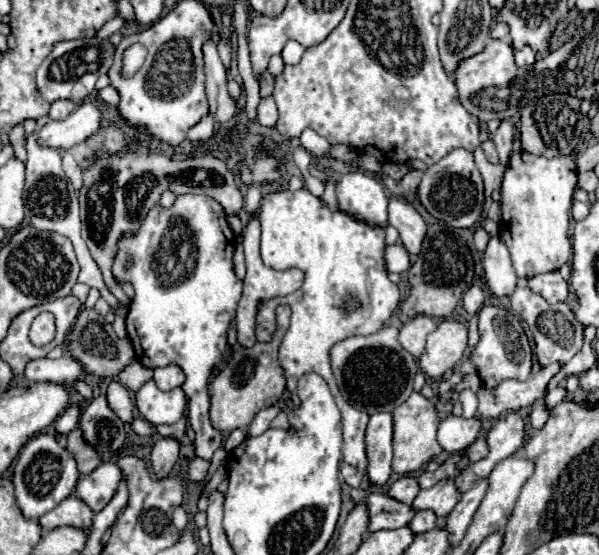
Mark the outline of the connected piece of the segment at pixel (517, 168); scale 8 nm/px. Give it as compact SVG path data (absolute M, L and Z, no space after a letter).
M519 150L511 156L501 186L499 238L509 248L511 262L519 278L553 272L569 262L569 212L575 188L577 166L573 156L557 156L547 160L545 156L525 154L525 150Z

